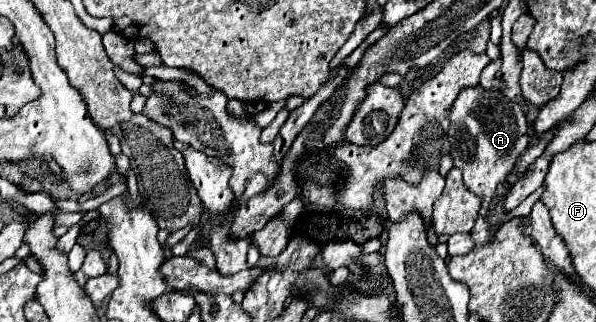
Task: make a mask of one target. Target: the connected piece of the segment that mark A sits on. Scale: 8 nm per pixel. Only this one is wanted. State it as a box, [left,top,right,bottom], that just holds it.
[447,85,529,245]

